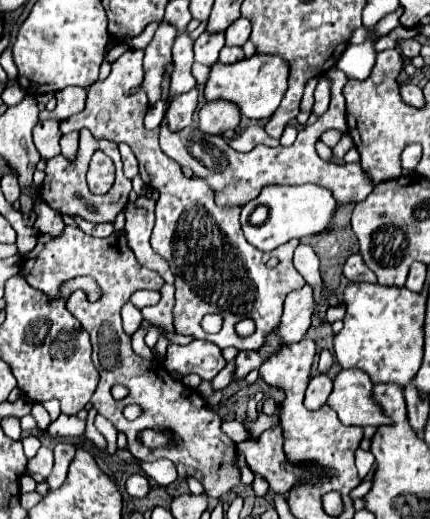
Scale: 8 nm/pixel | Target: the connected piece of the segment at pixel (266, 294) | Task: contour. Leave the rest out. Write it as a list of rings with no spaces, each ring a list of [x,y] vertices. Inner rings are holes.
[[[127,50],[123,56],[119,56],[115,60],[115,64],[111,64],[111,74],[105,80],[97,80],[95,84],[91,84],[91,88],[87,90],[87,104],[85,110],[63,120],[61,122],[61,132],[69,134],[73,130],[81,130],[87,128],[91,130],[91,134],[99,140],[111,140],[111,142],[125,142],[131,146],[133,154],[139,160],[139,174],[143,178],[143,182],[155,190],[159,190],[159,200],[155,206],[155,228],[151,234],[151,248],[163,256],[163,260],[169,262],[171,272],[175,274],[175,330],[179,334],[191,334],[195,338],[205,338],[213,344],[217,344],[219,348],[225,346],[233,346],[237,350],[257,350],[259,344],[263,344],[265,334],[269,334],[283,312],[283,300],[289,292],[299,290],[305,286],[303,276],[295,270],[293,266],[293,252],[299,246],[299,240],[289,240],[287,244],[281,244],[279,248],[275,248],[273,252],[261,252],[255,246],[251,246],[243,232],[241,232],[241,224],[239,224],[239,212],[241,208],[221,208],[213,202],[213,192],[207,184],[203,184],[201,178],[185,178],[181,172],[181,166],[177,162],[173,162],[169,156],[163,154],[163,150],[159,148],[159,132],[157,130],[147,130],[143,126],[143,118],[149,110],[149,102],[143,90],[133,92],[133,86],[139,86],[143,82],[143,50]],[[275,256],[279,258],[279,264],[271,270],[265,266],[265,262]],[[207,312],[215,312],[223,316],[223,330],[219,334],[205,334],[201,330],[201,318]],[[241,318],[253,318],[257,324],[257,332],[249,338],[241,338],[235,334],[235,322],[239,322]]]

